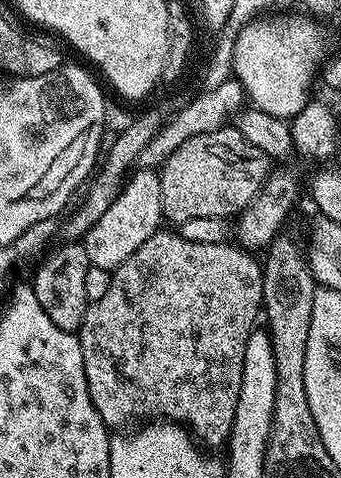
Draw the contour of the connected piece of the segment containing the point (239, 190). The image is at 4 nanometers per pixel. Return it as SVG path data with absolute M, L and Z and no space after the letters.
M226 125L217 131L203 133L199 137L191 137L167 157L167 161L161 164L159 174L161 177L161 214L170 224L180 225L183 221L191 221L193 217L219 217L229 219L240 215L241 211L261 192L265 180L270 178L271 160L236 126Z

